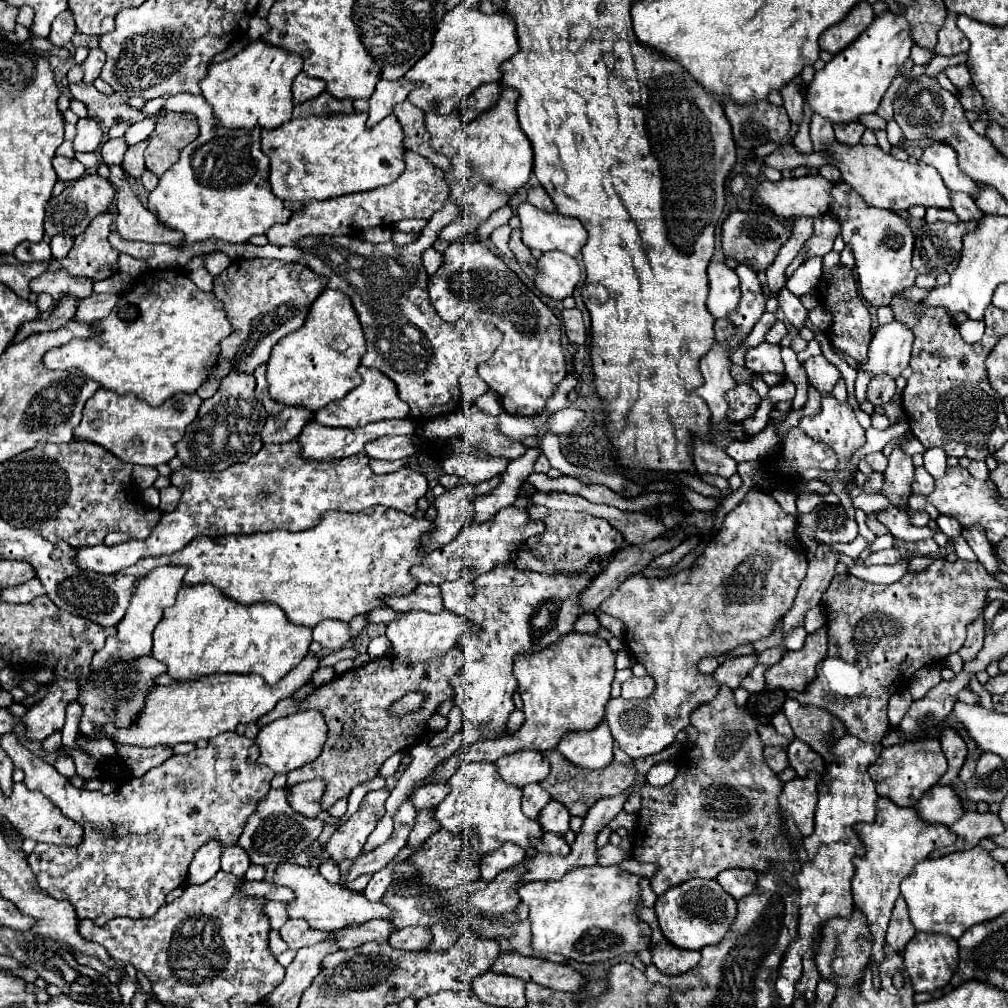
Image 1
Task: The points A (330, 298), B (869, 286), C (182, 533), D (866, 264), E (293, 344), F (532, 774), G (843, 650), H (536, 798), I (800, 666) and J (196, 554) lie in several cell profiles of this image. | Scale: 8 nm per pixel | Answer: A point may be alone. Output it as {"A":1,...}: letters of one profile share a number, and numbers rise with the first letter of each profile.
{"A":1,"B":2,"C":3,"D":2,"E":1,"F":4,"G":5,"H":6,"I":7,"J":8}

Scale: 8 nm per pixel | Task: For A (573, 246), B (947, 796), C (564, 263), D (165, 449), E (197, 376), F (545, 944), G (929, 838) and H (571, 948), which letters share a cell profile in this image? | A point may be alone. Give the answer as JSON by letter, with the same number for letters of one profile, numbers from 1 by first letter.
{"A":1,"B":2,"C":3,"D":4,"E":5,"F":6,"G":7,"H":6}

